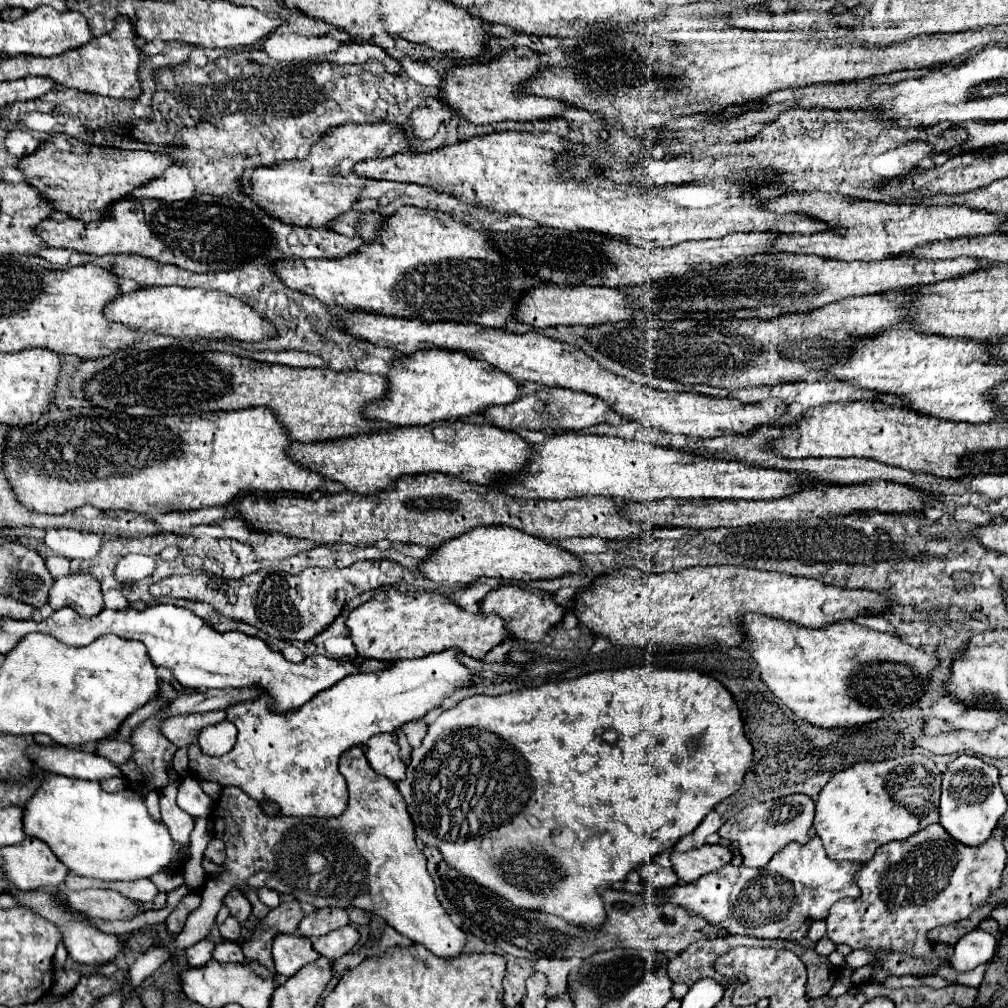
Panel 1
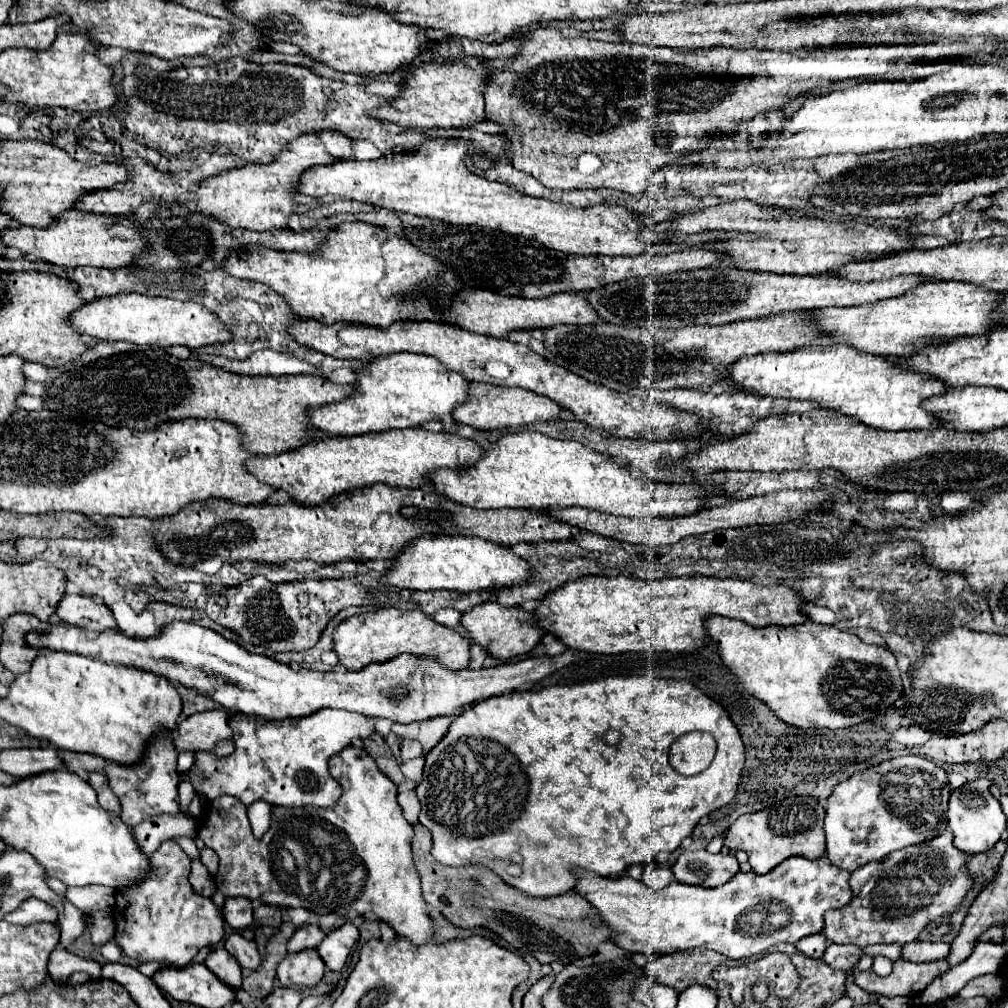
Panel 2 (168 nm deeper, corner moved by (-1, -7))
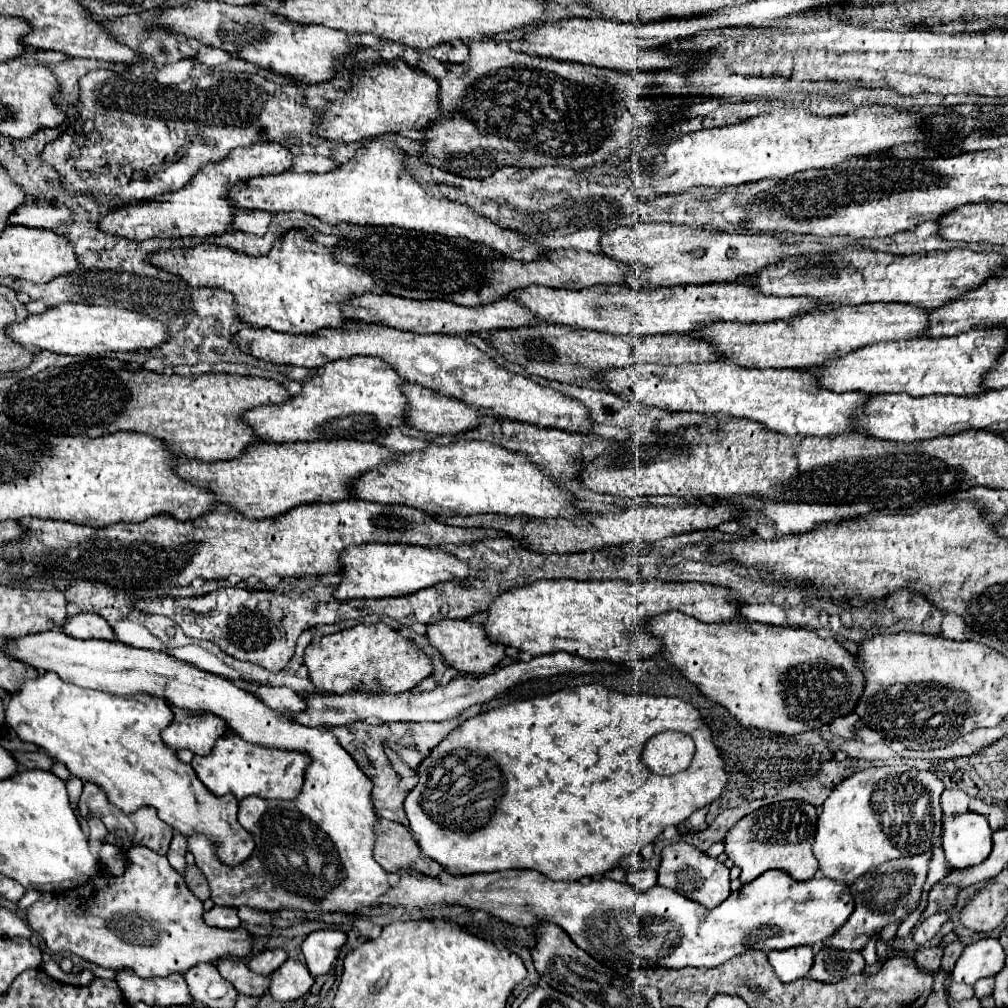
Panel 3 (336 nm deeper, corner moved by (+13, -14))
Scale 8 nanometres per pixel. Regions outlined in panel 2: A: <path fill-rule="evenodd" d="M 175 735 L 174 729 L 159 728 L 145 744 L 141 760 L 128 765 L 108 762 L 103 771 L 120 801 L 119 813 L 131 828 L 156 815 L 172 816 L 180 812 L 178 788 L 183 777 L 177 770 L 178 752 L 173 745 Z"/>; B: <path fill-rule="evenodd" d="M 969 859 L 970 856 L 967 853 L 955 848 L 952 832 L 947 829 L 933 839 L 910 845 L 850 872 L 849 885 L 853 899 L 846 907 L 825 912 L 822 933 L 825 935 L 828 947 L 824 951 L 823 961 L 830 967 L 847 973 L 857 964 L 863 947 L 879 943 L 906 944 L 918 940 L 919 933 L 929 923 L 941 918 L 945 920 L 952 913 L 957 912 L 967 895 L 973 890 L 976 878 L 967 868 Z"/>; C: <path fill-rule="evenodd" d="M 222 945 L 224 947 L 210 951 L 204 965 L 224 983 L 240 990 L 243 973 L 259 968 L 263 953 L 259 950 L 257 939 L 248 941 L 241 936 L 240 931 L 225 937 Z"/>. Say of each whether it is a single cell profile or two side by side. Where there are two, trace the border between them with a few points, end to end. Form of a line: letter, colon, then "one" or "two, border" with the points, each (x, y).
A: one
B: two, border (828, 944), (850, 943), (861, 948)
C: two, border (224, 947), (238, 962), (243, 972)

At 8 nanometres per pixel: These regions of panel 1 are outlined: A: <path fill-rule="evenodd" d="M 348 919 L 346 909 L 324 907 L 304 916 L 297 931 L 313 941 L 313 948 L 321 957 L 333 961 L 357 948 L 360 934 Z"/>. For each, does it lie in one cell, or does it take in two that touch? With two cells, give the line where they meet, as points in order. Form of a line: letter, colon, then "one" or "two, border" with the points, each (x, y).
A: two, border (349, 924), (342, 925), (320, 935), (313, 941)

